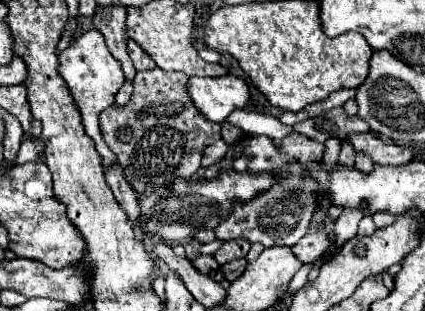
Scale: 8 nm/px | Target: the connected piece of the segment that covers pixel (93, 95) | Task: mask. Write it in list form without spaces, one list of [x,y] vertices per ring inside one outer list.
[[[88,30],[82,36],[74,38],[72,44],[60,54],[60,68],[58,68],[60,76],[66,80],[70,92],[74,94],[74,102],[80,108],[82,114],[82,122],[86,128],[86,134],[94,140],[98,154],[102,156],[102,164],[110,166],[116,156],[108,150],[108,146],[104,144],[104,138],[100,134],[98,128],[98,114],[114,104],[114,96],[120,90],[120,86],[124,84],[124,72],[120,68],[120,62],[110,54],[104,36],[100,30]]]

